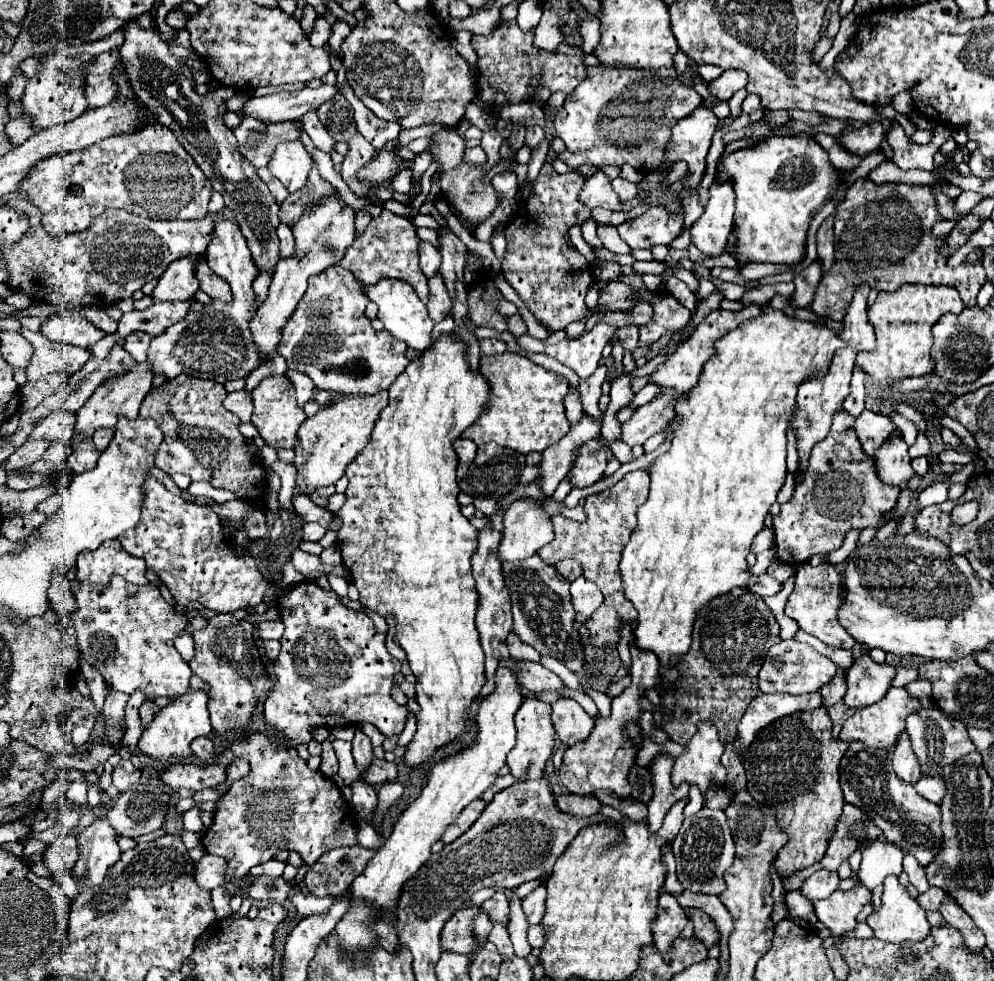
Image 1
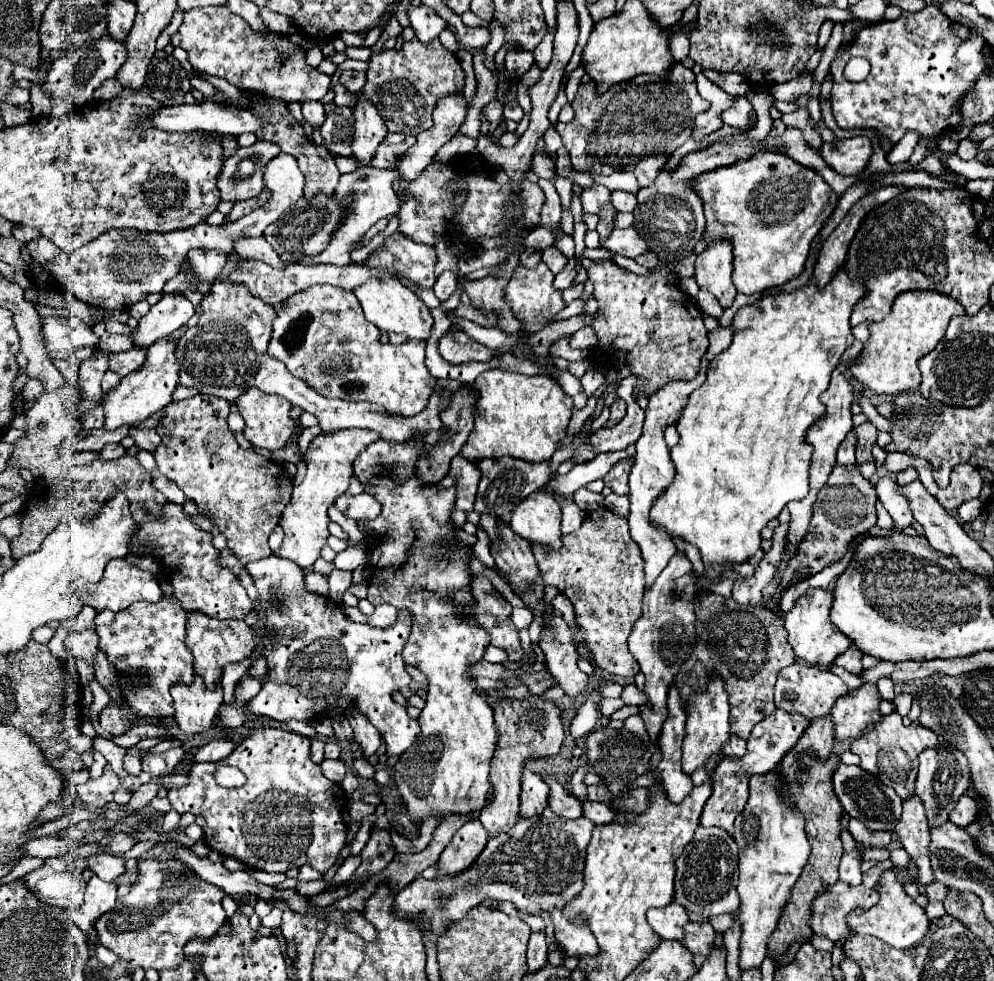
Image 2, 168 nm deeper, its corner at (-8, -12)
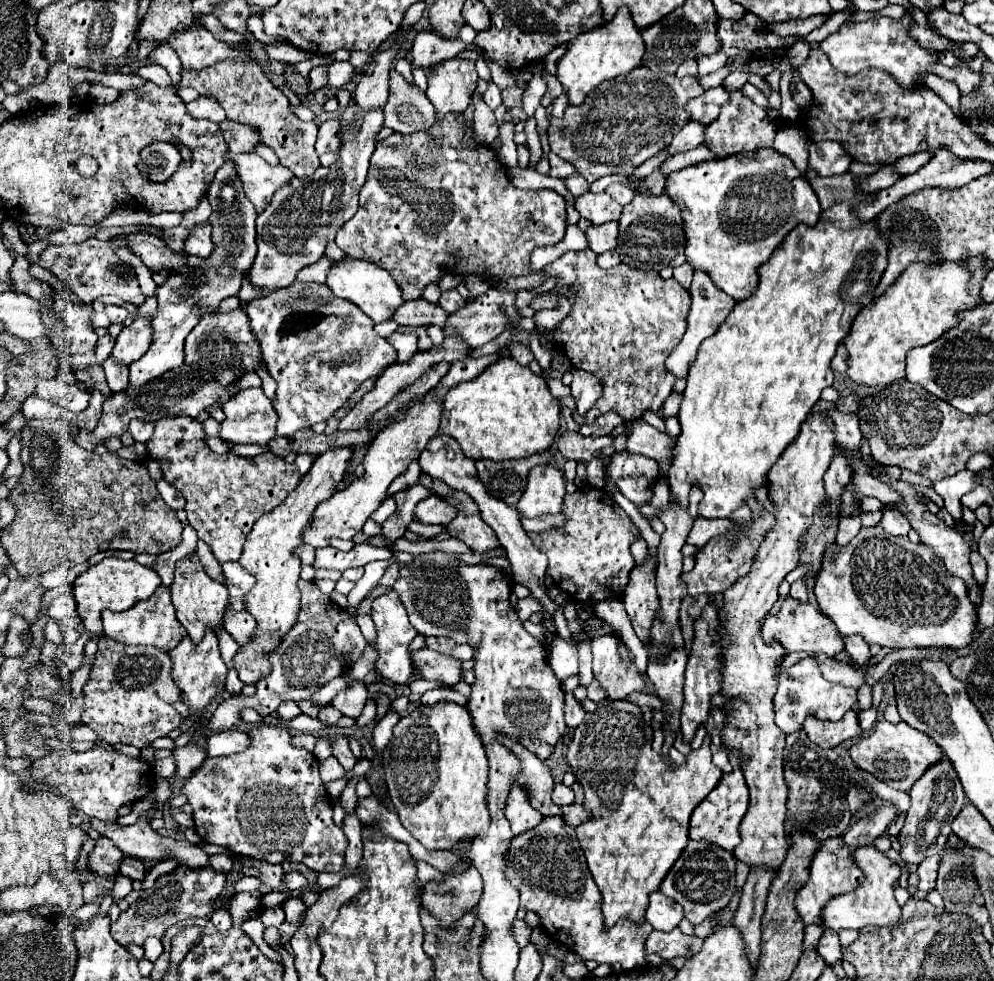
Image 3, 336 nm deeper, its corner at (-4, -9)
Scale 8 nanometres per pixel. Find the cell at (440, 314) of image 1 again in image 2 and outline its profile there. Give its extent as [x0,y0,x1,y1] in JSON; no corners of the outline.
[440,328,496,364]

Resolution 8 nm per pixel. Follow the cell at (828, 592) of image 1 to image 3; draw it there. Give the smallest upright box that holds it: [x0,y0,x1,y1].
[762,597,844,657]

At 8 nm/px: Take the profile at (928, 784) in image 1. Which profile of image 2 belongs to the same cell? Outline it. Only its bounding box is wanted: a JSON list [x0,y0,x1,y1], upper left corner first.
[948,796,978,828]

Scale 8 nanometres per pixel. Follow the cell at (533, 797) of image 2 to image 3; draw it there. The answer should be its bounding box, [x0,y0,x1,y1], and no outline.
[504,787,544,835]

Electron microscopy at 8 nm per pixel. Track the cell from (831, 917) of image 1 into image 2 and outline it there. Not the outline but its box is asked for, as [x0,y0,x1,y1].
[810,882,878,942]

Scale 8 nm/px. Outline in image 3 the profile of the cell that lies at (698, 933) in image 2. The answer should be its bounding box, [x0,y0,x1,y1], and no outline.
[646,927,702,961]

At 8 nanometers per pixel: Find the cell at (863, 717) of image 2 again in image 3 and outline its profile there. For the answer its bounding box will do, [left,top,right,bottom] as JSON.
[804,709,862,749]

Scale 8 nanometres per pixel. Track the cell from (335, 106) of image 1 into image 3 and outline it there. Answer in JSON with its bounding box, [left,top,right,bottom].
[316,119,340,155]

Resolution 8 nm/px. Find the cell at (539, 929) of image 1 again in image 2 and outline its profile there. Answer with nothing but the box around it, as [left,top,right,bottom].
[392,806,598,956]

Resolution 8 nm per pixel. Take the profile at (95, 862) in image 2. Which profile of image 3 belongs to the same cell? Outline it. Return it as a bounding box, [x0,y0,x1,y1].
[120,859,148,881]

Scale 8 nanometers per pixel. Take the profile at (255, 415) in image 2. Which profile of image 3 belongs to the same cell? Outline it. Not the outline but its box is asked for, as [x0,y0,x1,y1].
[220,389,276,445]

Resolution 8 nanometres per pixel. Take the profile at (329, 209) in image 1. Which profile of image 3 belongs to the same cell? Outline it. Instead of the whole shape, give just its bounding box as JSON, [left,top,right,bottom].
[428,57,476,121]

